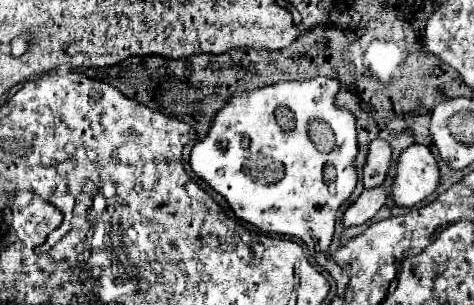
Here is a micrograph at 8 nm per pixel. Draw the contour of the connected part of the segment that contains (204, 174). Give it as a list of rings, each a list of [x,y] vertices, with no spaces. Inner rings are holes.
[[[316,76],[312,80],[280,80],[264,88],[234,92],[216,112],[206,138],[194,144],[190,152],[192,172],[220,196],[224,196],[234,214],[244,222],[250,222],[262,232],[300,238],[312,254],[326,252],[334,236],[336,212],[356,186],[356,120],[352,112],[336,106],[338,88],[338,80]],[[318,118],[326,120],[336,136],[336,146],[328,154],[320,154],[312,144],[312,133],[309,130],[322,129],[322,122],[326,125]]]

